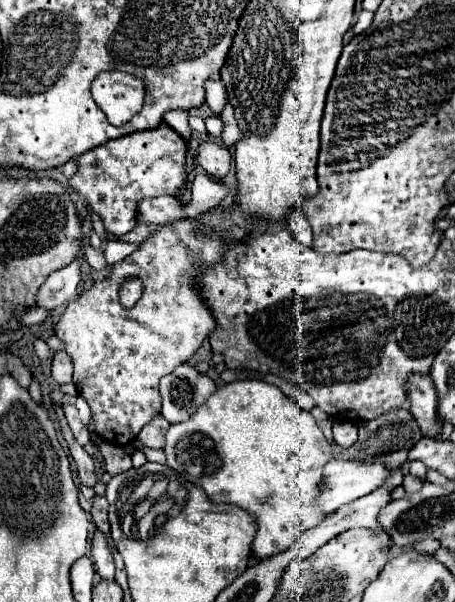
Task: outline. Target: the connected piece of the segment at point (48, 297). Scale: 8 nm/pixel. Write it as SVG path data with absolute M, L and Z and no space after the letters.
M72 261L68 267L54 271L46 283L38 289L36 307L42 309L56 309L76 297L76 289L80 283L80 267L78 261Z

